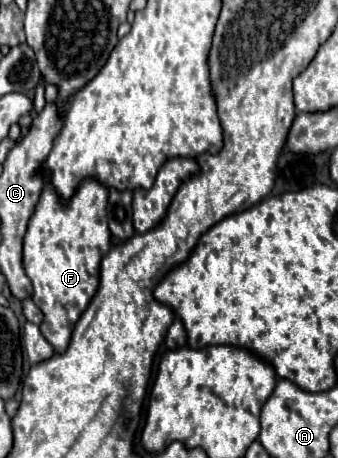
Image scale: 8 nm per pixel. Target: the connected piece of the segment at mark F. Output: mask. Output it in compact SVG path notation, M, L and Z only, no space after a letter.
M94 179L84 181L78 187L78 191L74 193L74 197L70 199L68 205L62 205L58 201L54 189L50 185L46 185L42 195L40 195L40 201L36 205L36 211L30 217L28 231L26 231L26 237L24 237L24 269L26 269L26 275L32 281L32 289L34 289L32 301L44 313L44 319L40 323L40 331L42 331L44 339L54 347L56 353L66 351L66 347L70 343L72 329L74 329L78 317L84 313L84 309L88 307L90 299L96 293L98 279L100 279L100 261L110 251L107 206L108 189Z

